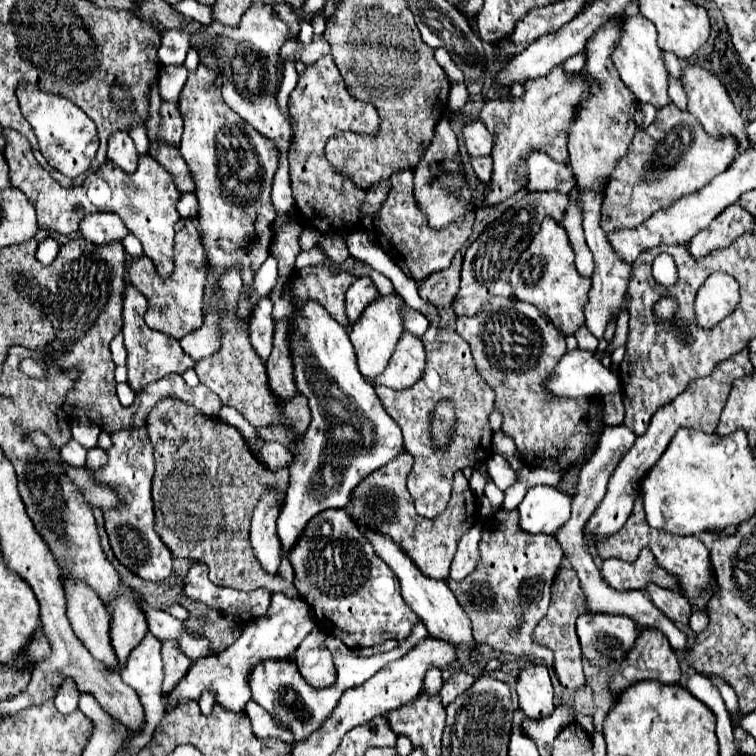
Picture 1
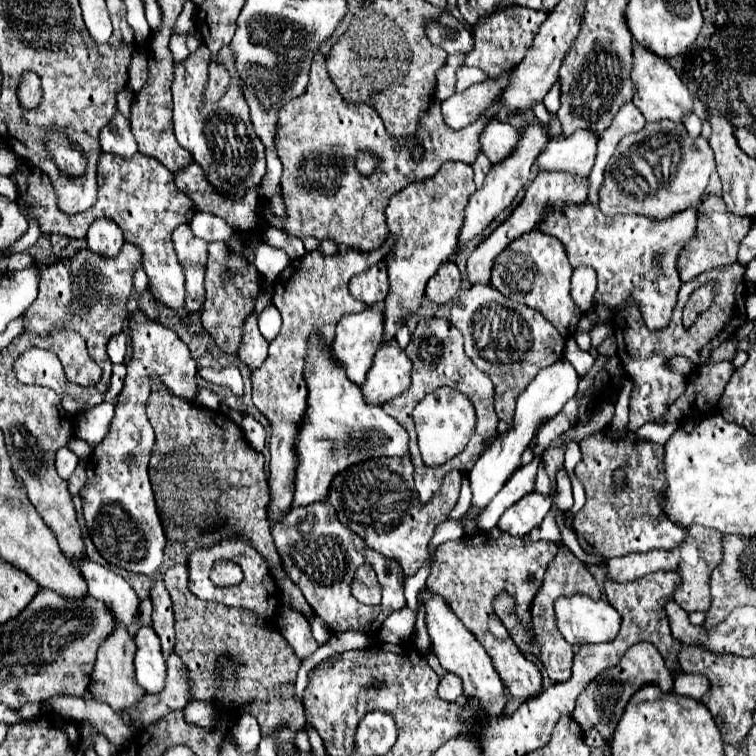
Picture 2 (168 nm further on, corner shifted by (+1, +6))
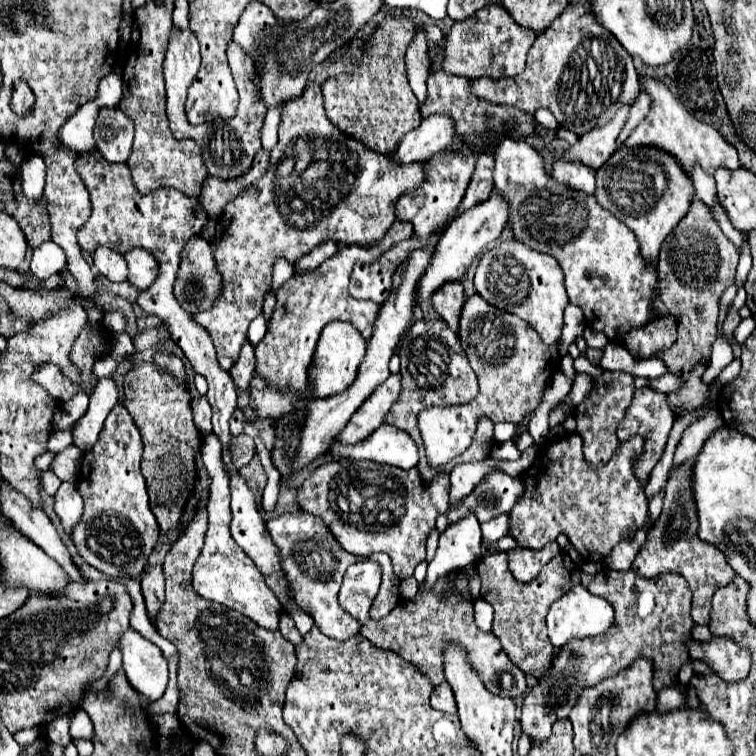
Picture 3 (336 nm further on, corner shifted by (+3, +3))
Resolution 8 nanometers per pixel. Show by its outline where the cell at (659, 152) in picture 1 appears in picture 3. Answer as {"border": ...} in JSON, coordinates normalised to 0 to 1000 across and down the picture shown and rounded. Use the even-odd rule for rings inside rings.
{"border":[[[866,194],[816,197],[798,221],[790,224],[790,269],[821,290],[845,316],[848,335],[856,345],[866,345],[877,316],[909,284],[919,261],[917,237],[903,229],[898,213]]]}

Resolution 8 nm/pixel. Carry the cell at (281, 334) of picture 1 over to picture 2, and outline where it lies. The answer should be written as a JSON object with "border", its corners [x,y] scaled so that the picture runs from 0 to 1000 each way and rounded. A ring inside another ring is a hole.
{"border":[[[515,315],[501,331],[496,333],[475,333],[475,331],[459,331],[454,336],[427,339],[425,333],[403,336],[401,341],[385,344],[385,365],[380,373],[380,357],[374,360],[374,368],[369,368],[361,378],[361,402],[366,405],[374,431],[364,450],[356,452],[356,471],[348,479],[345,487],[332,492],[335,505],[335,534],[340,542],[356,556],[358,561],[358,577],[356,577],[356,598],[358,598],[358,614],[356,614],[356,646],[358,646],[358,685],[366,688],[374,683],[385,664],[388,664],[388,640],[390,640],[390,624],[393,624],[393,598],[390,585],[396,574],[396,563],[403,553],[406,542],[406,505],[403,505],[403,471],[411,442],[422,442],[427,452],[438,452],[443,442],[446,423],[464,413],[478,413],[485,407],[485,402],[472,399],[462,386],[462,368],[472,360],[480,360],[491,352],[496,352],[501,344],[507,344],[517,328],[522,325],[525,315]]]}

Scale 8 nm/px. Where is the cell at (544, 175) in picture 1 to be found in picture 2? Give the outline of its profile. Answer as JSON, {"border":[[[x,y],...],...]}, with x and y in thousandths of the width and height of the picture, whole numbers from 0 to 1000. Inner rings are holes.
{"border":[[[763,172],[750,183],[726,185],[713,204],[710,217],[716,225],[747,225],[761,230],[779,230],[790,206],[792,177],[782,172]]]}

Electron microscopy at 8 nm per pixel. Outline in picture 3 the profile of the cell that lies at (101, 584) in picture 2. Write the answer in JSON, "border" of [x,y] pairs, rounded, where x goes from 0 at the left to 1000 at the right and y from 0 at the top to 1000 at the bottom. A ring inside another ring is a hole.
{"border":[[[4,639],[1,644],[1,673],[9,684],[15,684],[20,700],[30,705],[33,710],[41,710],[46,721],[52,721],[67,739],[78,742],[83,753],[89,753],[89,761],[94,769],[112,769],[110,758],[104,750],[97,745],[91,726],[81,716],[75,700],[65,689],[65,684],[54,676],[46,673],[28,652],[22,652],[12,639]]]}

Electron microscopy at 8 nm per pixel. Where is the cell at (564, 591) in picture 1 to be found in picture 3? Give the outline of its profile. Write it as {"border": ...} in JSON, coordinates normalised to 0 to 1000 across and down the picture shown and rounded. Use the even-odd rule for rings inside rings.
{"border":[[[652,731],[634,742],[636,761],[636,790],[655,806],[652,837],[660,843],[673,872],[697,893],[708,893],[710,898],[721,896],[724,885],[731,874],[731,853],[724,843],[721,813],[726,800],[745,790],[755,776],[769,771],[769,758],[753,734],[739,731],[731,737],[713,758],[713,763],[702,771],[684,771],[671,750],[671,731]]]}

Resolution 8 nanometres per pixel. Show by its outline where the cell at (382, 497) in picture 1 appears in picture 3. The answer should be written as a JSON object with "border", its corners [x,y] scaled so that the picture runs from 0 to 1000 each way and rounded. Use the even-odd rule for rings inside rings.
{"border":[[[446,607],[422,615],[393,652],[401,676],[422,681],[451,724],[462,731],[488,737],[491,731],[512,731],[528,766],[544,763],[552,745],[562,739],[562,713],[575,694],[583,673],[578,665],[594,663],[594,628],[583,626],[573,639],[560,642],[554,623],[541,623],[493,612]]]}

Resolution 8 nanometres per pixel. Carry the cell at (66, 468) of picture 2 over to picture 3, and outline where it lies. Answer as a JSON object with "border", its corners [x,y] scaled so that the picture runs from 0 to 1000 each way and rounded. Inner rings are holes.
{"border":[[[62,620],[62,623],[57,623],[57,628],[54,628],[54,642],[57,642],[60,652],[73,655],[75,647],[78,647],[78,642],[81,642],[81,634],[78,634],[67,620]]]}

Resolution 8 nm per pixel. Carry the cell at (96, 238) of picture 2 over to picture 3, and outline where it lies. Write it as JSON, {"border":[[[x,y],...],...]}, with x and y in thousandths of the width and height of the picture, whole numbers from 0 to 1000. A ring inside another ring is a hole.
{"border":[[[131,327],[123,332],[123,351],[126,358],[139,364],[144,372],[165,372],[168,369],[168,348],[160,335],[149,329]]]}

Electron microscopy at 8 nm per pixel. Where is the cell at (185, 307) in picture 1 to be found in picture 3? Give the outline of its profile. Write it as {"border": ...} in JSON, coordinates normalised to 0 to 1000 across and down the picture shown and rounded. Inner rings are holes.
{"border":[[[258,311],[239,332],[239,353],[231,377],[234,398],[245,411],[258,417],[279,406],[290,382],[292,364],[284,356],[279,324],[276,319]]]}

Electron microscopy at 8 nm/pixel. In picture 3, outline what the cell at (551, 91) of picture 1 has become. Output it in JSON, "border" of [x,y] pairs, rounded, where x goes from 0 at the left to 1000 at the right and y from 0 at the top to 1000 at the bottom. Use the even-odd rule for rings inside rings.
{"border":[[[655,250],[644,266],[634,269],[631,274],[623,274],[620,279],[615,279],[604,290],[599,290],[597,298],[591,300],[591,306],[586,308],[586,313],[578,324],[578,332],[575,332],[575,337],[573,337],[573,343],[554,374],[552,396],[554,398],[567,396],[567,390],[591,372],[610,372],[612,364],[618,361],[623,345],[628,343],[628,337],[634,337],[647,321],[652,321],[660,313],[671,290],[673,290],[671,266],[665,266],[665,261],[660,261],[660,255],[655,255]]]}

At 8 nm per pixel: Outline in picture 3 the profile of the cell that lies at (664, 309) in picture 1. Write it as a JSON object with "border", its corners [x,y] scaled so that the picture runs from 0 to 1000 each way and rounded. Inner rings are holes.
{"border":[[[668,181],[655,192],[652,208],[655,208],[655,224],[652,224],[655,247],[673,266],[676,276],[673,292],[679,298],[681,316],[697,321],[708,332],[734,340],[742,348],[753,398],[771,409],[774,427],[779,435],[800,440],[808,451],[821,451],[832,435],[851,433],[861,419],[866,419],[861,403],[866,396],[866,377],[872,372],[869,348],[856,348],[851,343],[845,319],[835,308],[835,303],[829,303],[829,298],[824,298],[813,284],[808,284],[798,274],[792,274],[784,258],[774,258],[769,253],[763,255],[755,247],[724,234],[716,205],[694,187],[689,184],[679,187]]]}

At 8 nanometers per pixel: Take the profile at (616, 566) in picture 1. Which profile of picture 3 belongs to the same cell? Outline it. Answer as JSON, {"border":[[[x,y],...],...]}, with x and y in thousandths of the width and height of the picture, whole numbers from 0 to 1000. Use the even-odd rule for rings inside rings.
{"border":[[[914,610],[903,612],[898,620],[888,623],[888,631],[880,644],[880,668],[877,676],[866,692],[866,697],[858,702],[853,721],[848,721],[848,729],[843,731],[835,755],[845,758],[845,763],[869,763],[874,758],[890,755],[909,766],[911,779],[917,782],[917,803],[914,816],[925,827],[938,824],[938,808],[940,808],[940,790],[948,776],[962,774],[972,758],[967,747],[962,747],[962,739],[956,731],[922,710],[922,676],[914,657]]]}

